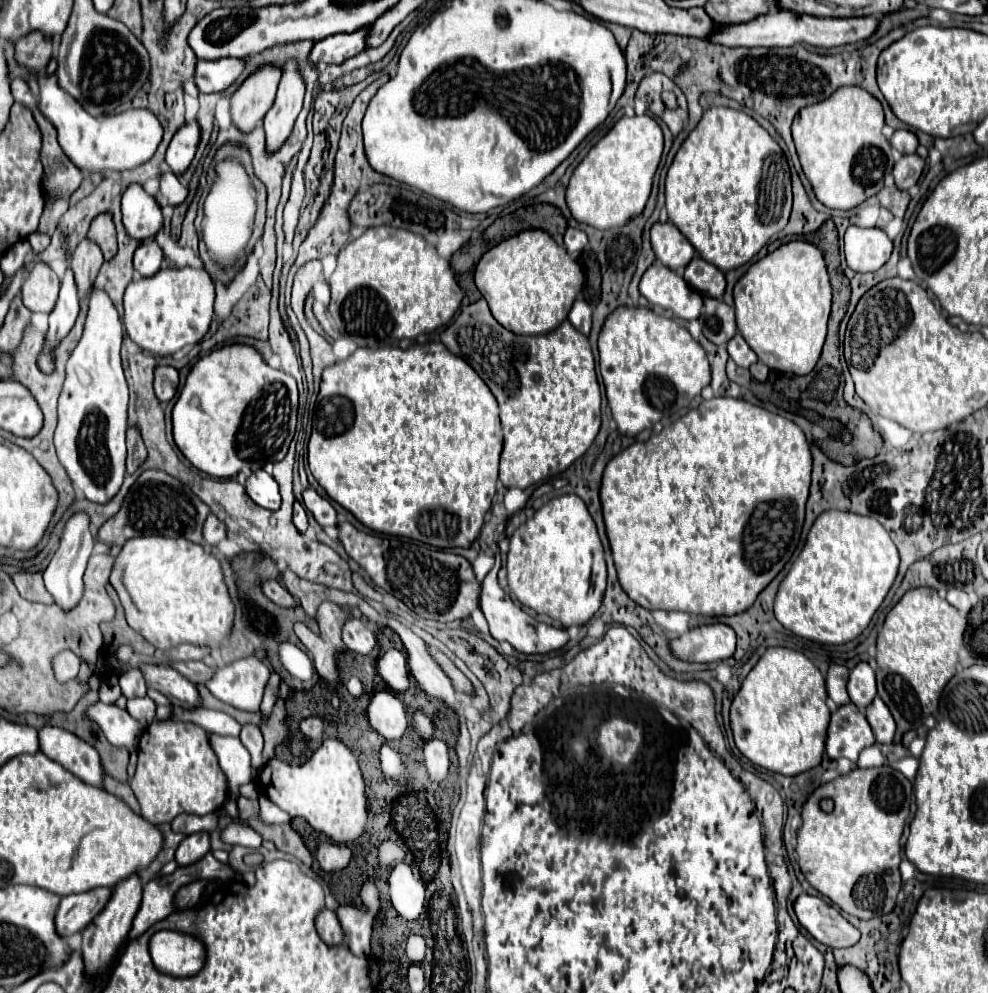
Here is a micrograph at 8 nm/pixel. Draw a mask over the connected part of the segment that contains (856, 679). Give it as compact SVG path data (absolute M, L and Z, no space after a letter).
M860 661L850 671L848 693L852 703L858 707L868 707L870 701L876 697L876 675L866 661Z

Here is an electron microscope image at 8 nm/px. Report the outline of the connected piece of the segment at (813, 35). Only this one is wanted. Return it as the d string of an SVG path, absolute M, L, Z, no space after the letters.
M794 11L770 13L770 17L758 17L758 21L750 21L750 25L730 25L726 33L718 33L718 37L710 37L714 43L730 45L730 47L792 47L796 43L806 43L814 47L840 47L856 41L864 41L876 33L880 25L878 17L814 17L814 15L800 15Z

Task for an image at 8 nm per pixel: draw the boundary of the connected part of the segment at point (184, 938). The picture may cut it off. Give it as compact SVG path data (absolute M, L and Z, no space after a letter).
M156 931L150 939L154 967L172 977L192 977L206 961L204 943L182 931Z

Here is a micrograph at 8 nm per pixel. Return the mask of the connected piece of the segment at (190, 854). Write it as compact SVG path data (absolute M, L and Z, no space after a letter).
M198 831L192 835L186 835L176 851L176 861L180 867L196 863L210 851L210 833Z

